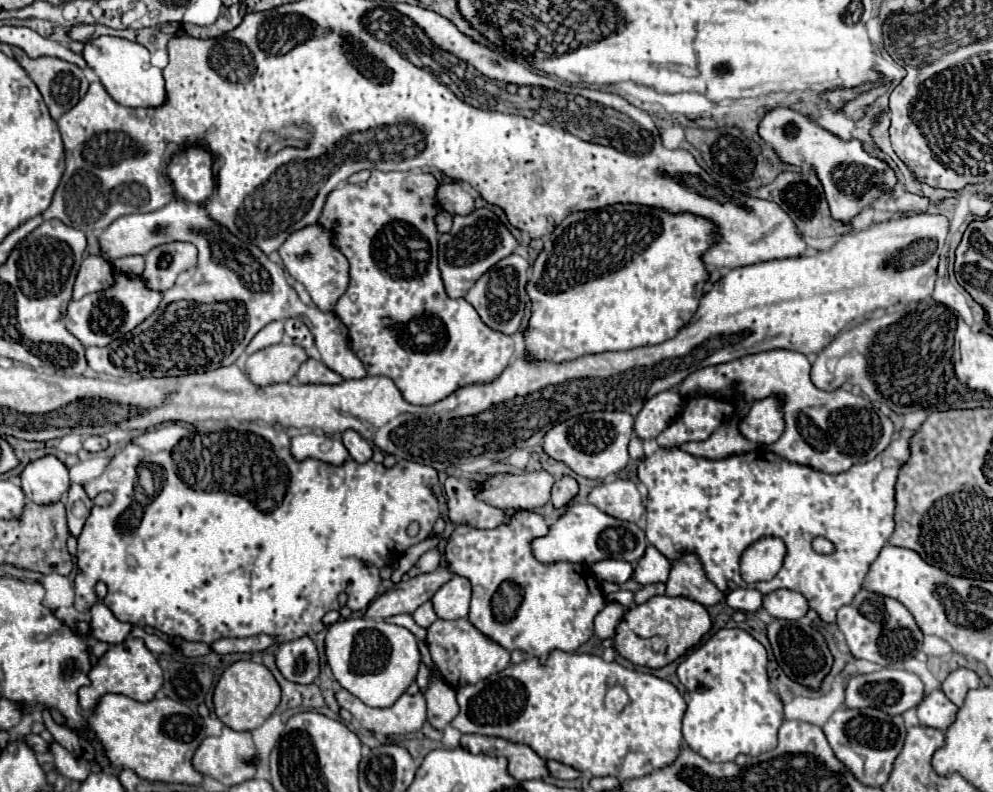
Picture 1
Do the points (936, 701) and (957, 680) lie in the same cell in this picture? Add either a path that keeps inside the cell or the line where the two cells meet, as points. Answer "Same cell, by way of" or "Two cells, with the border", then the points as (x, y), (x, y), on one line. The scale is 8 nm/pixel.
Two cells, with the border (938, 687), (958, 707)

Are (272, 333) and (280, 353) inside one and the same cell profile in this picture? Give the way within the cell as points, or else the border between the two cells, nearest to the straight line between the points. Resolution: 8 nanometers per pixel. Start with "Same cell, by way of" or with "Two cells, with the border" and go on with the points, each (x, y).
Two cells, with the border (245, 356), (254, 354), (255, 352), (262, 350), (263, 348), (267, 348), (267, 346), (272, 346), (273, 344), (280, 344), (285, 341)

